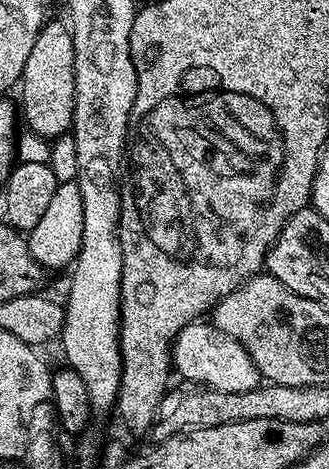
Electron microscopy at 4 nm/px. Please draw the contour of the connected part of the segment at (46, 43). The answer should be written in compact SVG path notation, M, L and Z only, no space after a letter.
M48 20L42 31L37 35L37 43L33 43L33 51L29 51L29 59L25 59L25 67L23 68L23 75L21 78L21 89L23 85L23 105L21 101L21 115L27 119L26 128L30 132L34 133L36 137L45 137L48 139L54 139L56 137L62 137L68 132L73 123L73 111L75 110L75 56L73 55L73 39L71 38L71 30L66 24L63 25L59 21Z

